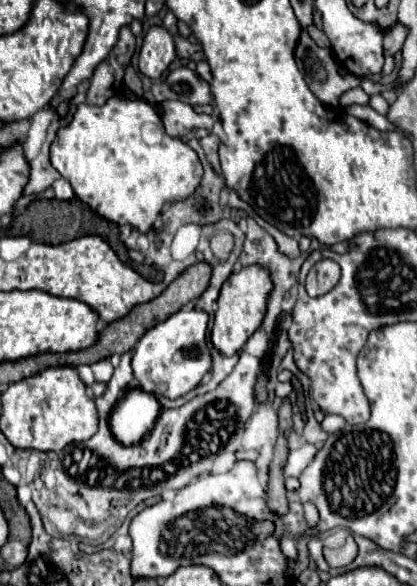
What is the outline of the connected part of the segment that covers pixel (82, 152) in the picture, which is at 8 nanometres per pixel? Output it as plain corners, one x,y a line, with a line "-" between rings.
110,98
104,106
92,106
86,102
78,104
72,122
58,130
58,136
50,146
50,160
60,176
72,184
82,202
106,220
118,226
130,224
140,232
148,232
152,228
154,218
166,202
188,198
202,178
202,164
196,152
182,140
170,138
164,132
160,116
146,100

